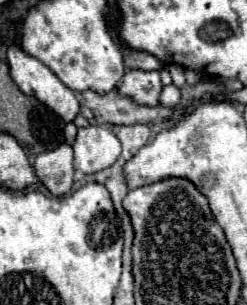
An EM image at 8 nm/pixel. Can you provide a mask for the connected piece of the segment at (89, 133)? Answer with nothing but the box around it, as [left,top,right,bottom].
[72,126,120,174]

